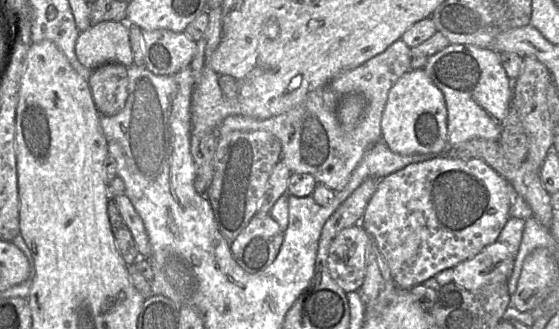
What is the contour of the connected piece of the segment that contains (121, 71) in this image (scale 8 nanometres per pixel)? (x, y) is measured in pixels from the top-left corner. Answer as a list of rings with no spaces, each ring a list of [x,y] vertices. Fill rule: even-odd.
[[[109,62],[92,70],[88,84],[100,115],[114,116],[122,111],[128,98],[127,67]]]

